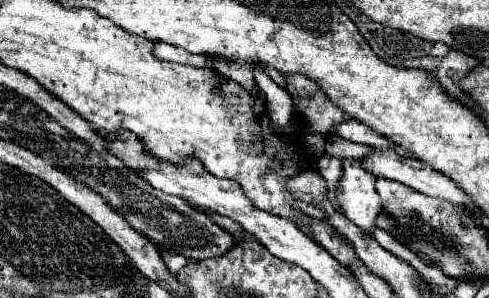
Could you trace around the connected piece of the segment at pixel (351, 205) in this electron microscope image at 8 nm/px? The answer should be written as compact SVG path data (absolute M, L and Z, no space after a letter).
M342 160L344 176L340 180L342 192L336 194L336 200L342 206L342 212L348 220L360 226L366 234L376 226L374 220L382 210L380 196L374 190L376 176L370 174L358 160Z

